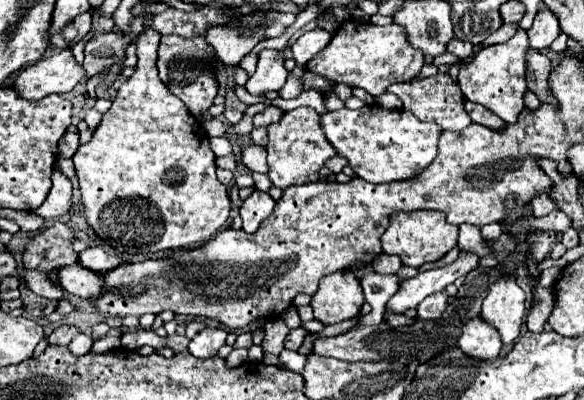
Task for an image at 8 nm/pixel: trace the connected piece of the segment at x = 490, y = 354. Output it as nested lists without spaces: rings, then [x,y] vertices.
[[[474,318],[464,324],[458,346],[466,356],[478,360],[496,360],[500,356],[502,342],[492,326],[484,324],[480,318]]]

